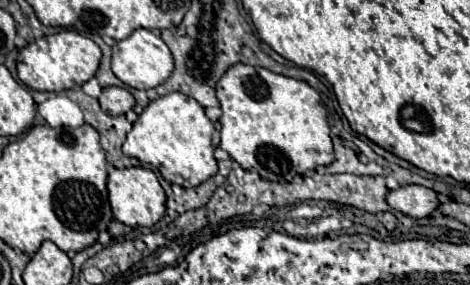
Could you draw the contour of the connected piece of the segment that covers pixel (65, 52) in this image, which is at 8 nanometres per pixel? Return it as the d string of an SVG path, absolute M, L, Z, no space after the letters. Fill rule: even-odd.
M70 29L58 31L54 35L46 35L40 39L34 39L18 53L18 77L24 85L28 85L34 91L64 91L72 89L76 85L86 83L90 77L94 77L98 65L100 65L100 47Z

